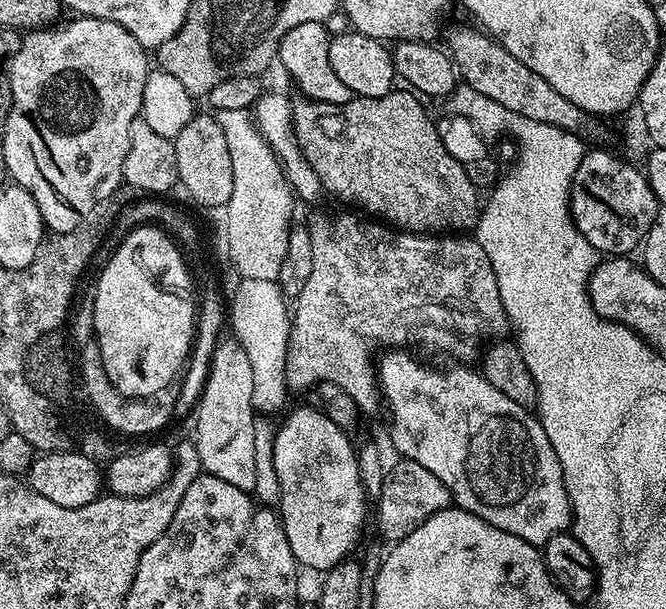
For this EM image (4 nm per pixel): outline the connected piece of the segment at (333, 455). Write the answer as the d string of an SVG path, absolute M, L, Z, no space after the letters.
M319 407L296 408L277 427L273 442L273 469L280 483L278 515L290 542L297 565L327 570L353 555L364 532L364 519L370 516L370 500L364 497L366 485L359 476L357 449L348 441L349 433L339 428Z

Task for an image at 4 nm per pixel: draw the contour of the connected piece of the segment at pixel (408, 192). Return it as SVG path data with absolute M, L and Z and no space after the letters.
M393 90L387 92L382 98L366 98L365 96L357 96L349 101L348 104L323 104L316 100L300 98L292 104L292 134L297 140L298 146L301 148L302 154L305 156L306 162L314 170L314 174L320 180L320 184L325 193L328 192L332 196L337 196L340 200L345 200L348 204L353 204L356 208L361 208L361 213L367 214L372 218L379 218L381 221L387 222L394 226L398 222L410 222L411 224L435 224L442 226L446 222L465 222L470 229L475 229L476 221L479 220L482 211L482 196L478 193L478 185L470 179L468 172L462 165L456 161L454 154L450 154L450 150L446 150L446 146L440 137L440 130L437 121L428 117L428 112L424 109L425 101L421 99L417 93L411 90Z

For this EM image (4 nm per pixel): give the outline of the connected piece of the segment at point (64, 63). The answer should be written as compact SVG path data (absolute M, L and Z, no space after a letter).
M77 15L72 19L76 20L70 21L69 24L60 22L55 26L29 31L21 39L18 54L14 54L12 65L8 71L12 87L12 109L10 110L10 122L6 122L6 126L2 130L4 164L8 167L9 174L12 175L11 179L26 189L34 198L34 202L38 202L38 210L44 219L44 227L49 233L74 231L87 219L100 199L114 194L122 184L126 154L130 150L130 130L141 115L143 88L146 86L150 71L149 53L138 42L138 38L134 38L134 34L130 34L130 30L126 30L126 26L118 26L118 22L94 18L93 16Z

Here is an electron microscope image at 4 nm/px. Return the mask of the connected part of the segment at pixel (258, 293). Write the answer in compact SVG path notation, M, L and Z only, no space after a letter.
M241 279L230 300L230 328L250 358L254 370L253 406L260 414L273 414L288 400L290 389L286 378L288 343L292 333L290 304L277 281Z

